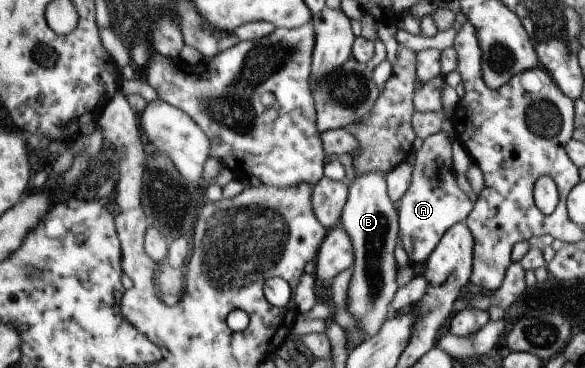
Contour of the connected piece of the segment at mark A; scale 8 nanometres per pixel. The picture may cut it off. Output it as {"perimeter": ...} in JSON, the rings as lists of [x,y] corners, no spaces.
{"perimeter":[[[442,131],[435,132],[422,139],[422,145],[414,155],[414,164],[412,165],[408,188],[398,201],[398,239],[401,241],[408,261],[413,265],[425,261],[443,233],[454,223],[463,222],[472,208],[471,201],[455,182],[457,173],[451,165],[451,143],[453,140]]]}

